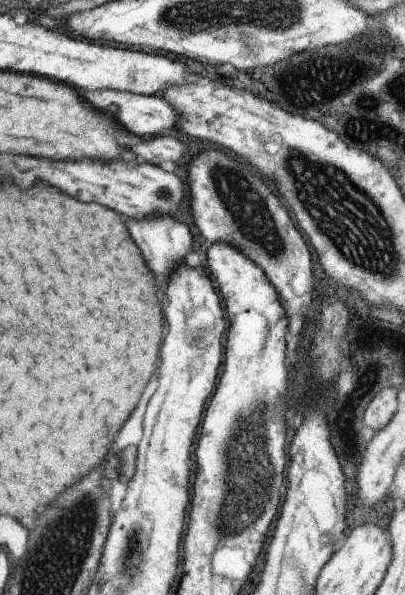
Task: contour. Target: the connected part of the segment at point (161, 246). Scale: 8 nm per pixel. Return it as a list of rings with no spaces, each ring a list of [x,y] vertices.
[[[147,216],[141,220],[127,220],[127,230],[133,238],[133,242],[139,246],[149,270],[155,274],[157,280],[165,280],[169,272],[175,268],[177,262],[181,262],[189,248],[191,248],[191,236],[187,232],[187,226],[183,221],[177,220],[172,216]]]

